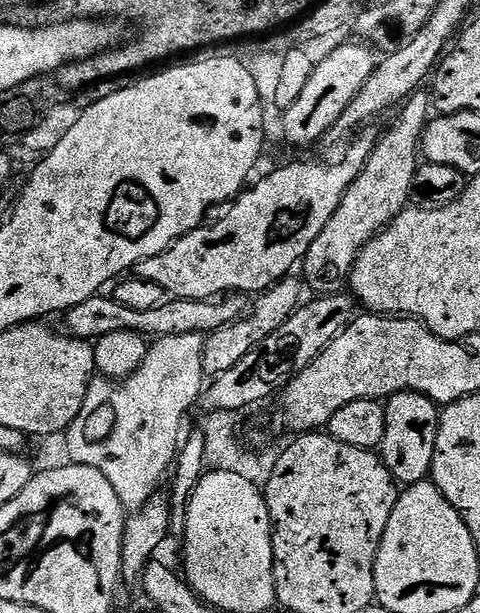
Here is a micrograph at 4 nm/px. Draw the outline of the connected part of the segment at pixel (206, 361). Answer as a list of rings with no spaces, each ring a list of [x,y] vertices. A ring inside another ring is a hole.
[[[286,277],[280,283],[273,284],[268,291],[260,296],[257,303],[257,312],[253,316],[242,318],[240,321],[224,327],[218,331],[210,331],[204,338],[205,352],[203,353],[203,365],[205,374],[209,377],[216,377],[227,373],[227,369],[235,369],[251,349],[255,349],[266,339],[272,331],[277,331],[283,321],[287,321],[298,307],[302,306],[301,287],[303,283],[300,278]]]

